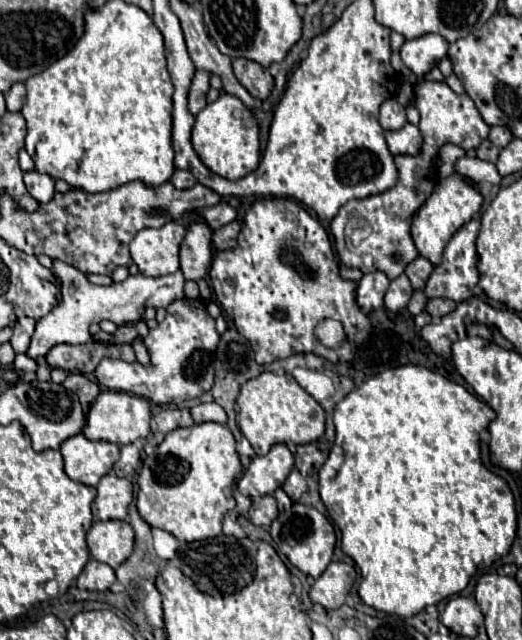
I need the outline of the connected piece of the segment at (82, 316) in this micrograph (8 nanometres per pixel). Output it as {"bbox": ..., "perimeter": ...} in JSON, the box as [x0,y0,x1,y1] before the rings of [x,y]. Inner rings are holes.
{"bbox":[27,260,185,360],"perimeter":[[[53,260],[53,272],[61,282],[61,300],[53,312],[49,312],[36,323],[31,346],[27,350],[27,356],[33,360],[39,356],[45,356],[57,344],[85,344],[91,322],[111,320],[113,324],[121,326],[127,322],[141,320],[147,306],[167,308],[171,302],[183,298],[181,288],[185,284],[185,278],[179,270],[159,278],[145,278],[143,274],[127,276],[123,282],[117,282],[117,284],[113,282],[109,286],[91,284],[83,272],[79,272],[77,268],[61,260]]]}

